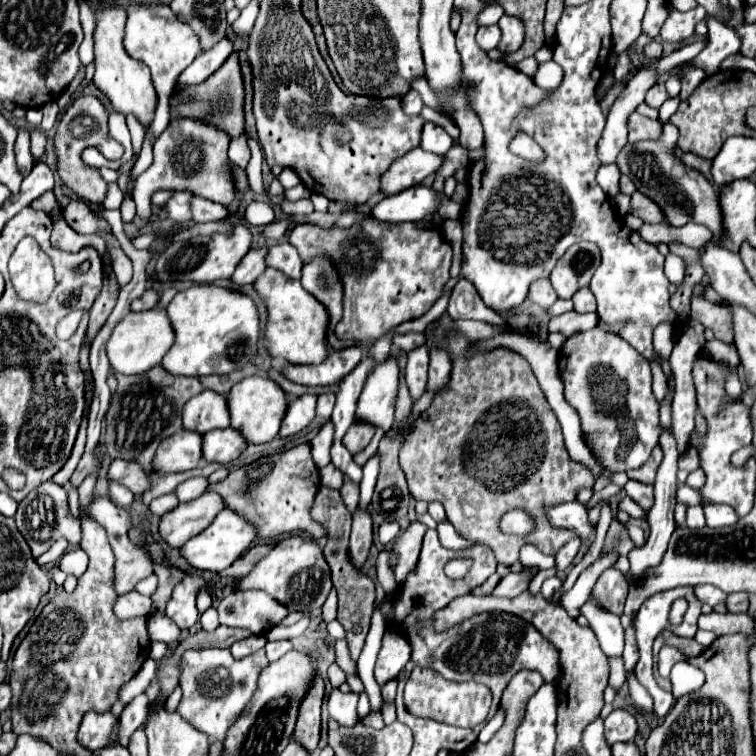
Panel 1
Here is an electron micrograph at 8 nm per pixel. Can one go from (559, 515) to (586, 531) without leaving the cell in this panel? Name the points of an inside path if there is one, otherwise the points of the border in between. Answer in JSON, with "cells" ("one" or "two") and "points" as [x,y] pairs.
{"cells":"one","points":[[574,513]]}

